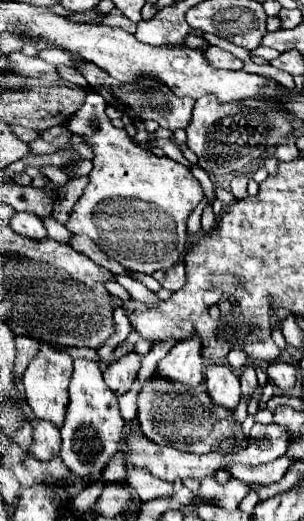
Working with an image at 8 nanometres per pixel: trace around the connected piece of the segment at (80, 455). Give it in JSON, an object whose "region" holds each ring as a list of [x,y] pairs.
{"region":[[[75,360],[75,370],[71,376],[71,384],[69,384],[69,406],[67,406],[67,418],[65,424],[61,428],[61,450],[59,450],[59,458],[63,460],[63,464],[71,470],[71,474],[83,482],[91,482],[97,480],[103,470],[107,468],[109,460],[113,454],[121,452],[121,442],[125,440],[125,426],[127,420],[121,416],[119,412],[119,404],[117,404],[117,396],[105,386],[103,382],[103,374],[99,364],[89,362],[89,360]]]}

